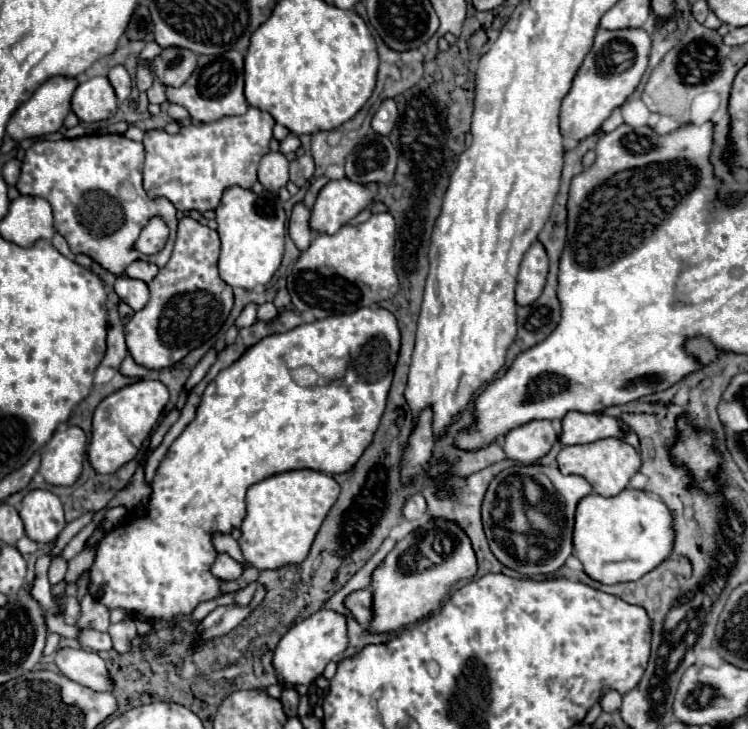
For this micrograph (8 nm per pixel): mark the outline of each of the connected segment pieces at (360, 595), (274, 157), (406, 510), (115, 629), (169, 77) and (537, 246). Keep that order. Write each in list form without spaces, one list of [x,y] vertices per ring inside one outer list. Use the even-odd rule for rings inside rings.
[[[361,589],[361,591],[351,593],[347,597],[345,605],[361,625],[371,623],[371,619],[373,619],[373,593],[369,589]]]
[[[281,151],[267,153],[261,159],[259,181],[271,193],[277,193],[281,187],[287,185],[287,181],[289,181],[289,161],[285,159],[285,155]]]
[[[415,493],[411,497],[407,497],[405,505],[403,505],[403,517],[405,519],[419,519],[427,513],[427,501],[421,493]]]
[[[131,619],[127,621],[119,621],[119,623],[111,623],[107,633],[113,639],[113,649],[119,653],[125,653],[131,649],[131,639],[137,635],[135,633],[135,623]]]
[[[163,49],[153,61],[153,71],[163,85],[183,85],[197,65],[197,55],[189,49]]]
[[[535,241],[525,253],[517,277],[515,299],[519,305],[531,305],[541,295],[547,269],[549,269],[549,257],[545,253],[545,247],[539,241]]]

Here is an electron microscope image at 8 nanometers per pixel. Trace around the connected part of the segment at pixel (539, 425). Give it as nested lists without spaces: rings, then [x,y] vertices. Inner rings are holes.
[[[545,419],[531,421],[505,435],[503,451],[507,459],[531,465],[541,457],[545,457],[555,441],[557,441],[557,433],[551,421],[545,421]]]

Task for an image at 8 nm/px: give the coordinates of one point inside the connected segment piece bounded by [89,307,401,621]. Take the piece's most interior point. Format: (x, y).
(271, 412)

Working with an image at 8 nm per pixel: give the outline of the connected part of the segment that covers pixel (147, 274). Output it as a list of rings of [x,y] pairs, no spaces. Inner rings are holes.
[[[133,261],[129,267],[127,267],[127,275],[131,277],[131,279],[141,279],[141,281],[145,281],[145,283],[149,283],[155,275],[157,275],[157,265],[153,265],[153,263],[149,263],[149,261]]]

